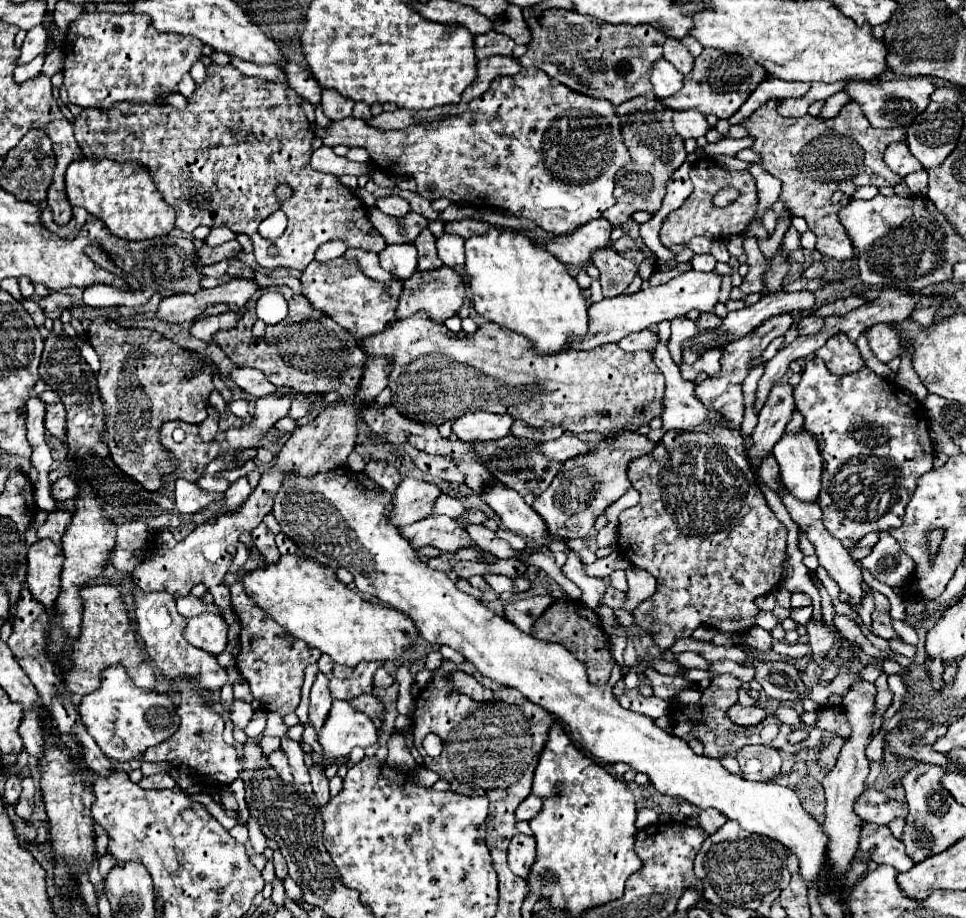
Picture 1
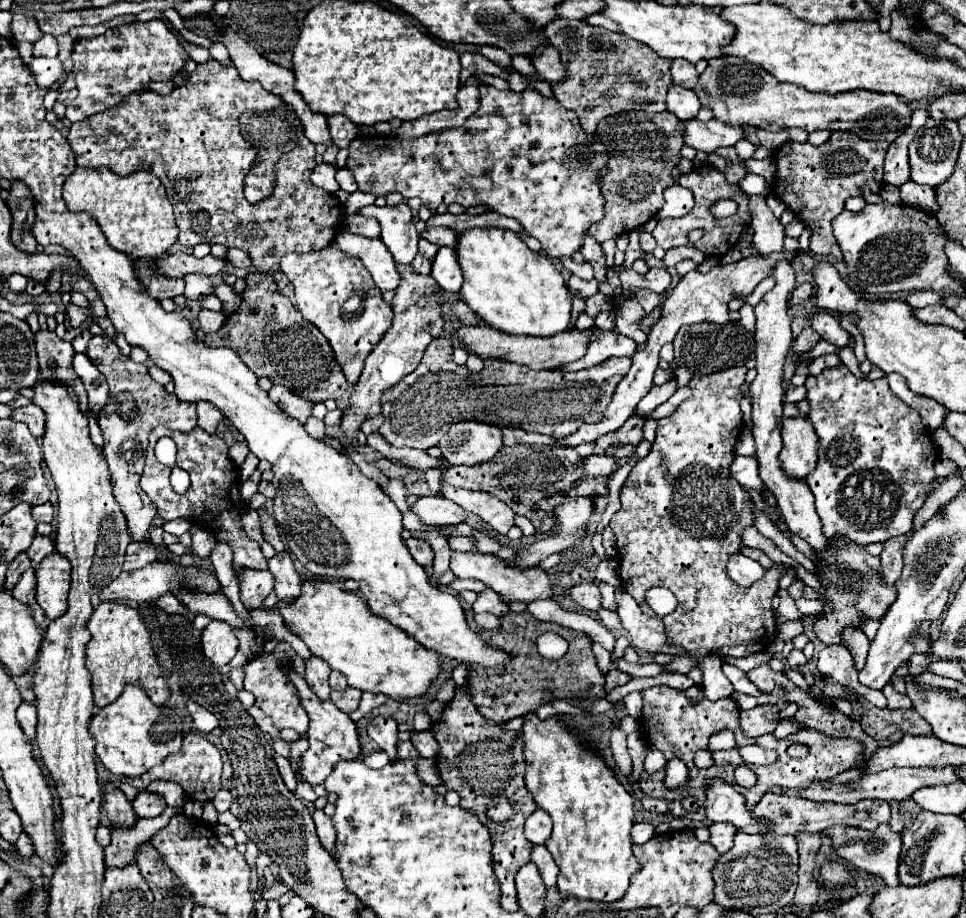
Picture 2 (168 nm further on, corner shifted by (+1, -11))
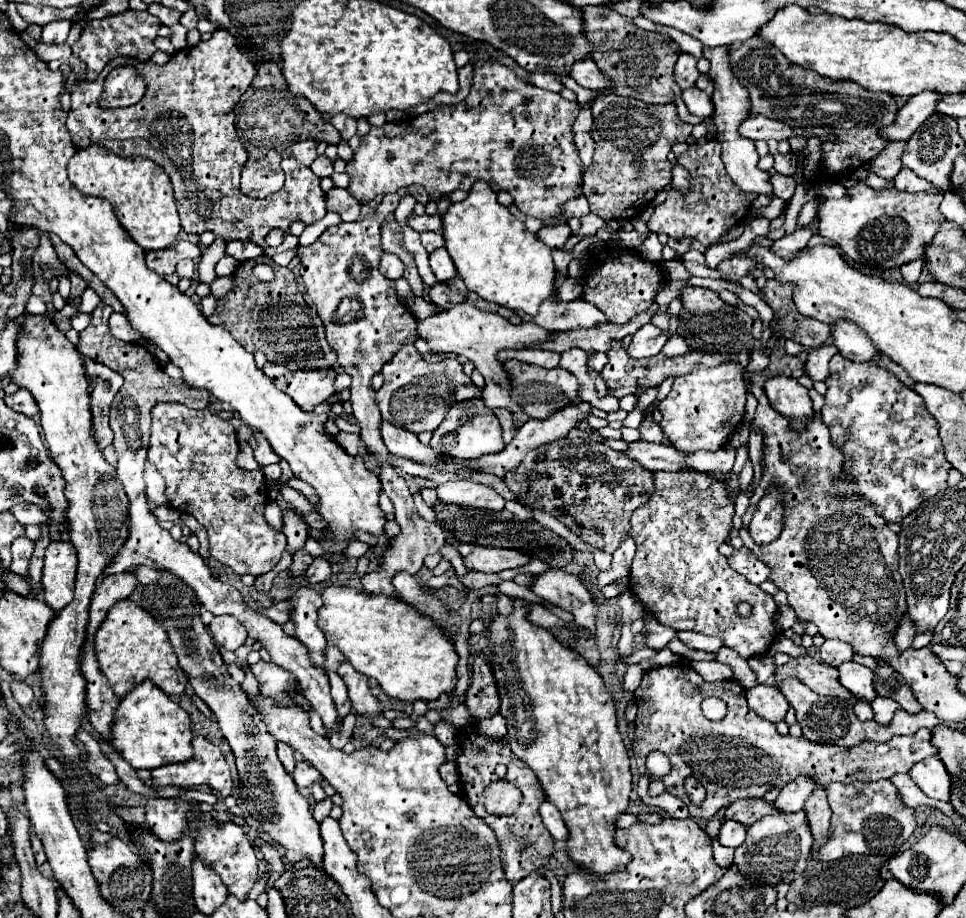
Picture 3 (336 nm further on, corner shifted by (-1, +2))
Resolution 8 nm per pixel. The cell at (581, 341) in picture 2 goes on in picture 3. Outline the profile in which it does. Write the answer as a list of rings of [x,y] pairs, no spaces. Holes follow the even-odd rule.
[[[456,304],[454,308],[444,310],[436,316],[416,320],[416,336],[428,342],[428,350],[432,354],[456,354],[456,356],[464,356],[464,358],[472,360],[476,370],[486,378],[486,388],[482,394],[484,404],[488,408],[502,406],[502,408],[510,410],[514,416],[516,428],[520,428],[528,422],[528,414],[524,412],[524,408],[510,398],[508,374],[504,372],[502,364],[496,364],[496,352],[500,352],[504,348],[520,350],[520,348],[528,348],[528,344],[540,344],[540,340],[548,338],[548,332],[544,328],[540,328],[532,322],[522,322],[522,324],[514,326],[508,320],[504,320],[502,316],[482,312],[482,310],[474,308],[472,304]]]

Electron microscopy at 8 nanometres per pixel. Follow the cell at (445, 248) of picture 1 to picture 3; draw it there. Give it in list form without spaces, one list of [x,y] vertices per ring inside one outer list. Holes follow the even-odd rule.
[[[440,248],[430,254],[430,268],[432,268],[434,276],[438,278],[438,282],[446,282],[452,278],[452,274],[456,274],[454,262],[452,262],[450,254],[446,252],[446,248]]]

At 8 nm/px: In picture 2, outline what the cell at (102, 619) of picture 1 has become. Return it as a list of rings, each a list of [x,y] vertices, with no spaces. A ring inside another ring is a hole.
[[[102,601],[94,607],[92,617],[88,619],[88,629],[92,639],[86,645],[86,667],[92,675],[94,703],[98,707],[116,701],[126,683],[134,683],[144,689],[156,705],[164,705],[168,701],[170,689],[164,679],[158,679],[162,675],[160,665],[156,661],[148,629],[134,607],[116,601]]]

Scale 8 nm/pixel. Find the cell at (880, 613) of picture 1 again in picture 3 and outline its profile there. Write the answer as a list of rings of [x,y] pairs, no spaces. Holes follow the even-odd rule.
[[[854,656],[852,660],[876,672],[874,690],[876,690],[878,696],[896,700],[900,704],[900,708],[906,710],[906,712],[910,712],[910,714],[918,714],[922,710],[922,706],[916,700],[912,688],[908,688],[908,684],[904,682],[904,678],[896,670],[892,670],[892,668],[880,668],[880,664],[874,658],[866,658],[866,656]]]

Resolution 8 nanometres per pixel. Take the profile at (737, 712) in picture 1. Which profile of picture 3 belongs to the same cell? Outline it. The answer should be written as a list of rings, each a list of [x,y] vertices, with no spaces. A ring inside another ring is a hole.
[[[756,684],[746,692],[748,706],[764,720],[768,722],[782,722],[786,712],[788,712],[788,700],[776,686],[768,684]]]

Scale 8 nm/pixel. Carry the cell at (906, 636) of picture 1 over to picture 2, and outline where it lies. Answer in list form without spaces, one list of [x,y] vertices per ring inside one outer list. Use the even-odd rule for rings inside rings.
[[[913,654],[909,658],[909,662],[911,663],[910,673],[917,676],[927,670],[931,664],[931,659],[927,654]]]

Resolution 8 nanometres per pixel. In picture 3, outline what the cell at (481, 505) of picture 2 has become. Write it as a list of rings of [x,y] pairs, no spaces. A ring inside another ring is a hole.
[[[382,420],[382,424],[380,424],[380,436],[382,436],[388,452],[394,454],[394,456],[412,458],[412,460],[422,462],[422,464],[436,464],[436,466],[444,464],[436,456],[436,452],[432,452],[430,446],[424,446],[416,438],[416,434],[412,434],[412,432],[404,430],[404,428],[396,428],[394,424]]]

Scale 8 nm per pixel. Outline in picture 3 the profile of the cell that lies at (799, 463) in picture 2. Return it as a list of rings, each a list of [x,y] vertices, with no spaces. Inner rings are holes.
[[[772,376],[764,382],[764,392],[776,408],[776,412],[786,414],[792,420],[794,428],[804,428],[804,422],[812,410],[812,400],[808,396],[808,390],[798,384],[792,376]]]

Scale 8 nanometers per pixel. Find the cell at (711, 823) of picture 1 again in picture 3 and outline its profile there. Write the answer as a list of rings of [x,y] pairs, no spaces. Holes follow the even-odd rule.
[[[724,822],[720,828],[720,834],[718,834],[718,842],[728,848],[740,846],[744,842],[744,838],[746,838],[746,828],[736,822]]]

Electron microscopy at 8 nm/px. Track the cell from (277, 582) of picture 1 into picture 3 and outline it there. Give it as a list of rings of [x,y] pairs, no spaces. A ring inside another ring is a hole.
[[[348,586],[324,588],[322,602],[318,624],[328,644],[338,646],[368,678],[376,678],[384,694],[404,702],[434,702],[442,694],[454,692],[458,654],[446,632],[430,618],[398,598],[370,596]]]

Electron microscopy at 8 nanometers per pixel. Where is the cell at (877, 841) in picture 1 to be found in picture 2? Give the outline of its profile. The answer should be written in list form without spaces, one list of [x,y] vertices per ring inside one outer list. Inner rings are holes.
[[[836,825],[824,831],[830,839],[832,845],[836,847],[836,853],[848,861],[850,865],[880,877],[888,887],[898,885],[898,863],[900,863],[900,835],[892,833],[888,825],[880,825],[876,831],[864,831],[864,829],[854,829],[854,827],[844,827]]]

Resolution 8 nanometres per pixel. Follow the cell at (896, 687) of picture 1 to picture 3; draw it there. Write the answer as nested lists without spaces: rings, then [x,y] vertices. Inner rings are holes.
[[[904,616],[902,620],[900,620],[900,626],[898,626],[898,630],[896,630],[896,644],[900,646],[900,648],[906,648],[906,646],[910,646],[912,644],[912,640],[916,638],[916,626],[914,626],[914,620],[910,618],[910,616]]]

